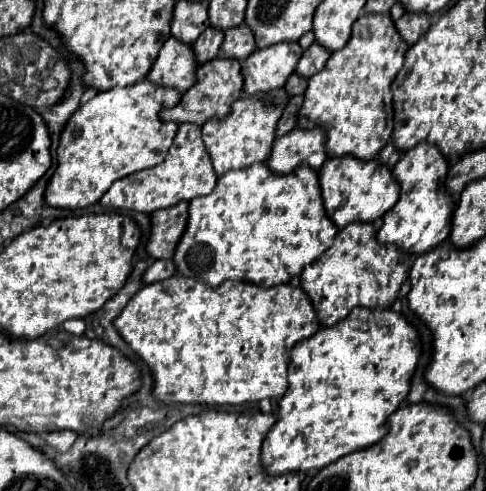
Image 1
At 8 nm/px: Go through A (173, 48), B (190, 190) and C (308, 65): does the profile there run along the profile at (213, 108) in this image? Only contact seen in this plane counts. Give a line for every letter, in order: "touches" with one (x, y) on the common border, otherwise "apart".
A: touches (195, 79)
B: touches (191, 123)
C: apart

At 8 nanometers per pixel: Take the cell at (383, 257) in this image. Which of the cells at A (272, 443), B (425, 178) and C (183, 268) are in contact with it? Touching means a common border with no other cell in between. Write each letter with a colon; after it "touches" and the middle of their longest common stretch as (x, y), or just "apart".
A: touches (352, 310)
B: touches (391, 244)
C: touches (320, 254)

